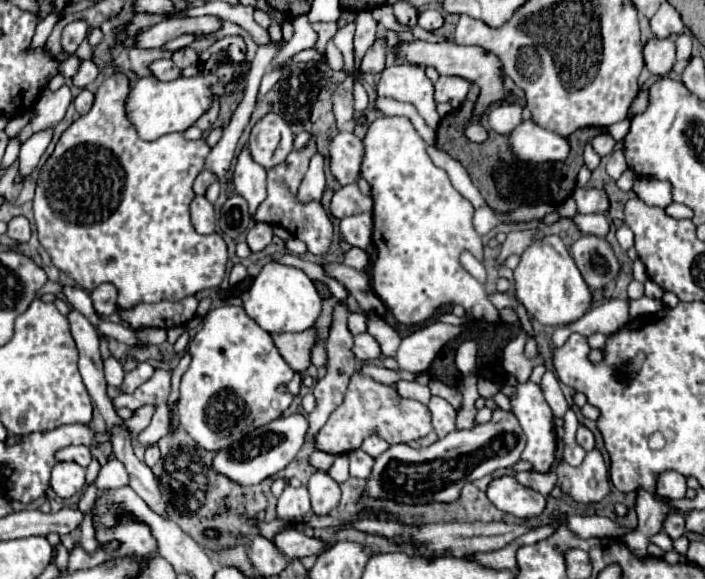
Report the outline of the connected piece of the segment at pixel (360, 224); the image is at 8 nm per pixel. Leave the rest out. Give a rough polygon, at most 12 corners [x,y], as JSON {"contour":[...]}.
{"contour":[[372,214],[340,222],[342,238],[366,248],[372,236]]}

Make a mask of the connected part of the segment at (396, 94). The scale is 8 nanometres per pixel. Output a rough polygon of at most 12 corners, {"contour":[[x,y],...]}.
{"contour":[[396,64],[378,96],[410,102],[430,128],[440,116],[422,66]]}

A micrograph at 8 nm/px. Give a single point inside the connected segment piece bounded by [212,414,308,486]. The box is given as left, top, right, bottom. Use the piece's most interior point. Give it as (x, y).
(260, 454)

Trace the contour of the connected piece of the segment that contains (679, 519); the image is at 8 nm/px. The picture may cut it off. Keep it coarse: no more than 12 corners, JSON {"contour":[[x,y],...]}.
{"contour":[[668,514],[664,532],[672,540],[684,536],[684,516]]}

